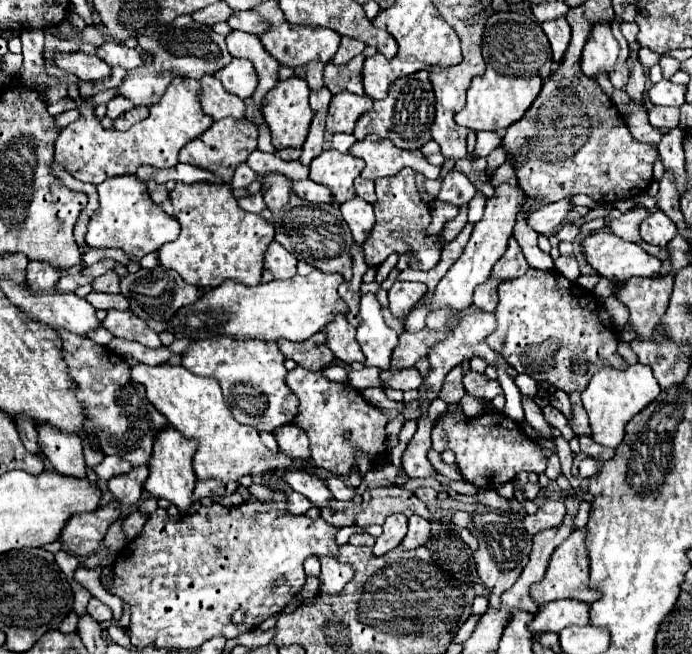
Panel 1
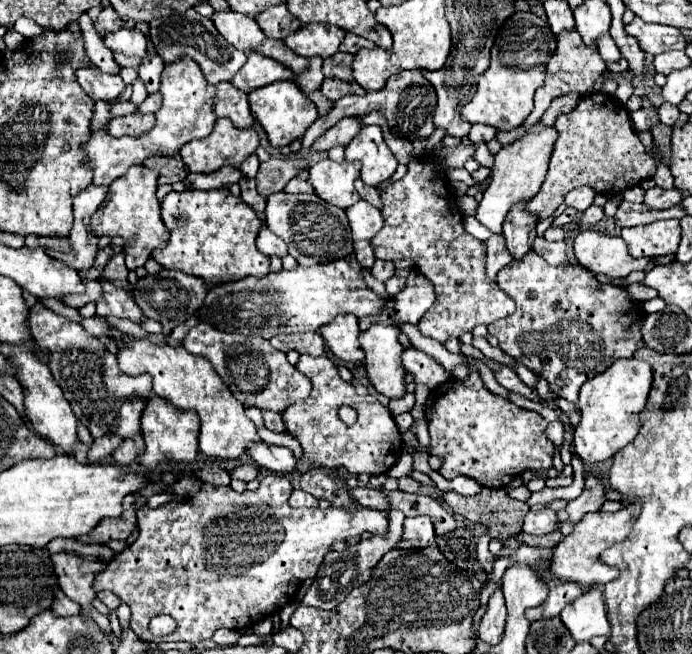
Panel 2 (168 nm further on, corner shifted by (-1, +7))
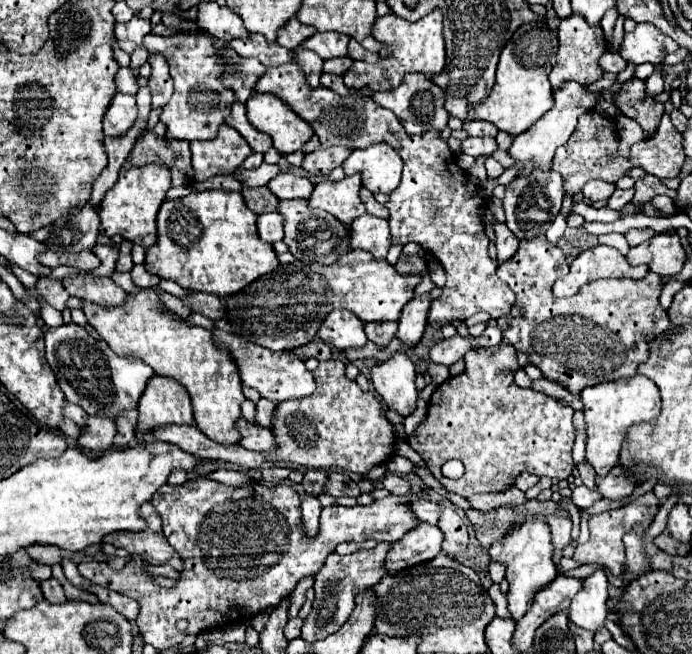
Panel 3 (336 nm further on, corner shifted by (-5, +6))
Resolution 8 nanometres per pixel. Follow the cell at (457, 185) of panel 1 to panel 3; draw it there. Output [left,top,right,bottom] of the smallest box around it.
[461,137,497,157]

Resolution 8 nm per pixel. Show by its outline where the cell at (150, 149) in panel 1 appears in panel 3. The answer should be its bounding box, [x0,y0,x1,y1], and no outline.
[143,31,235,139]

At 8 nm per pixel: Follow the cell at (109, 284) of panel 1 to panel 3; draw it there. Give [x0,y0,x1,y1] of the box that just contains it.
[117,241,133,273]

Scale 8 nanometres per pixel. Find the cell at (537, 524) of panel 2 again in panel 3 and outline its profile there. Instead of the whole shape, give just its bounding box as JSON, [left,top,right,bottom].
[547,517,571,549]

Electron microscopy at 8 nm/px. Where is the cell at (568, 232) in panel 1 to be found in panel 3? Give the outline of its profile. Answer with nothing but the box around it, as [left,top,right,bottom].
[609,189,633,209]

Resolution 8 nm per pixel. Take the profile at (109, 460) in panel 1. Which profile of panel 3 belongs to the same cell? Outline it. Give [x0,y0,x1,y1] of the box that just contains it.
[77,415,117,453]

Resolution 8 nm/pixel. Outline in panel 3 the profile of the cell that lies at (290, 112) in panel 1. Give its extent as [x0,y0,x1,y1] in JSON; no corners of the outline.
[247,93,313,155]

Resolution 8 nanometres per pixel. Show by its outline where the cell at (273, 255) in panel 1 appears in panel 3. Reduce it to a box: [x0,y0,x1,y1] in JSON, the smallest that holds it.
[257,211,283,243]

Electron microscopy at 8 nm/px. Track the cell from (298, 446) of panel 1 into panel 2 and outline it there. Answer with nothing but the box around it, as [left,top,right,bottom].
[263,412,287,432]

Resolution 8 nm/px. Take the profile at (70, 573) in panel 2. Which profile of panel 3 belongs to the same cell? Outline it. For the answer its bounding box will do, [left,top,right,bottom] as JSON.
[25,545,61,565]

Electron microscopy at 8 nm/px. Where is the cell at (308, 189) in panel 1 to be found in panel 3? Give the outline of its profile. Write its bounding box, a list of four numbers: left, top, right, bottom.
[267,173,313,199]

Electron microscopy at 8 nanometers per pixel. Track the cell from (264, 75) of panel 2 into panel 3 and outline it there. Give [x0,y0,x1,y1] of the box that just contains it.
[255,63,515,327]

